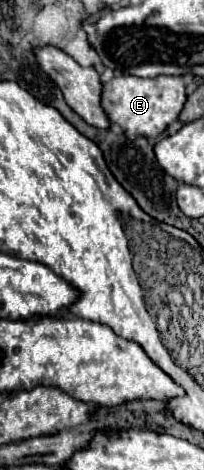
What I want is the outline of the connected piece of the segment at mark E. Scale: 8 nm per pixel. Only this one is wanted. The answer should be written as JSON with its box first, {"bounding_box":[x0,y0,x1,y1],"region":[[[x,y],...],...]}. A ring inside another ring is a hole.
{"bounding_box":[102,76,186,138],"region":[[[116,76],[112,82],[104,84],[102,104],[112,124],[122,126],[128,138],[134,136],[156,138],[158,134],[162,134],[162,130],[166,130],[168,124],[178,120],[186,104],[186,82],[182,76],[156,76],[156,78]]]}

